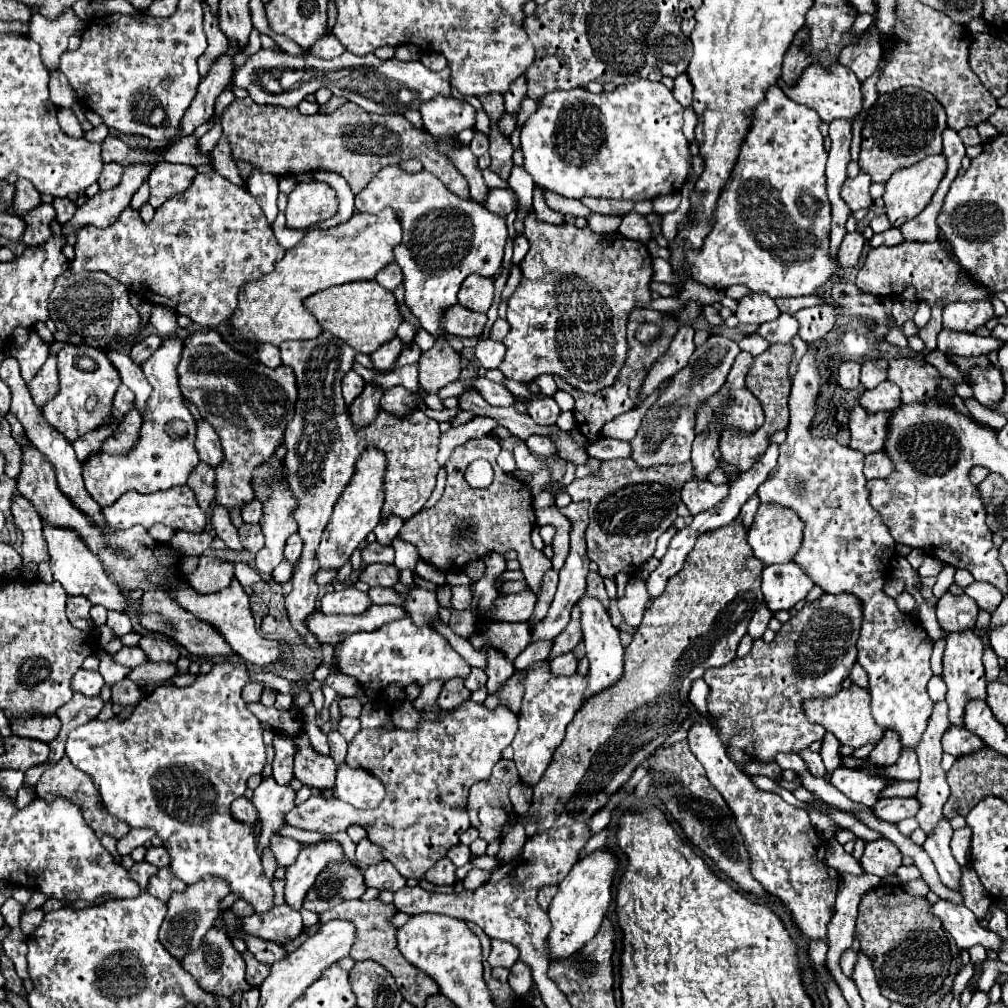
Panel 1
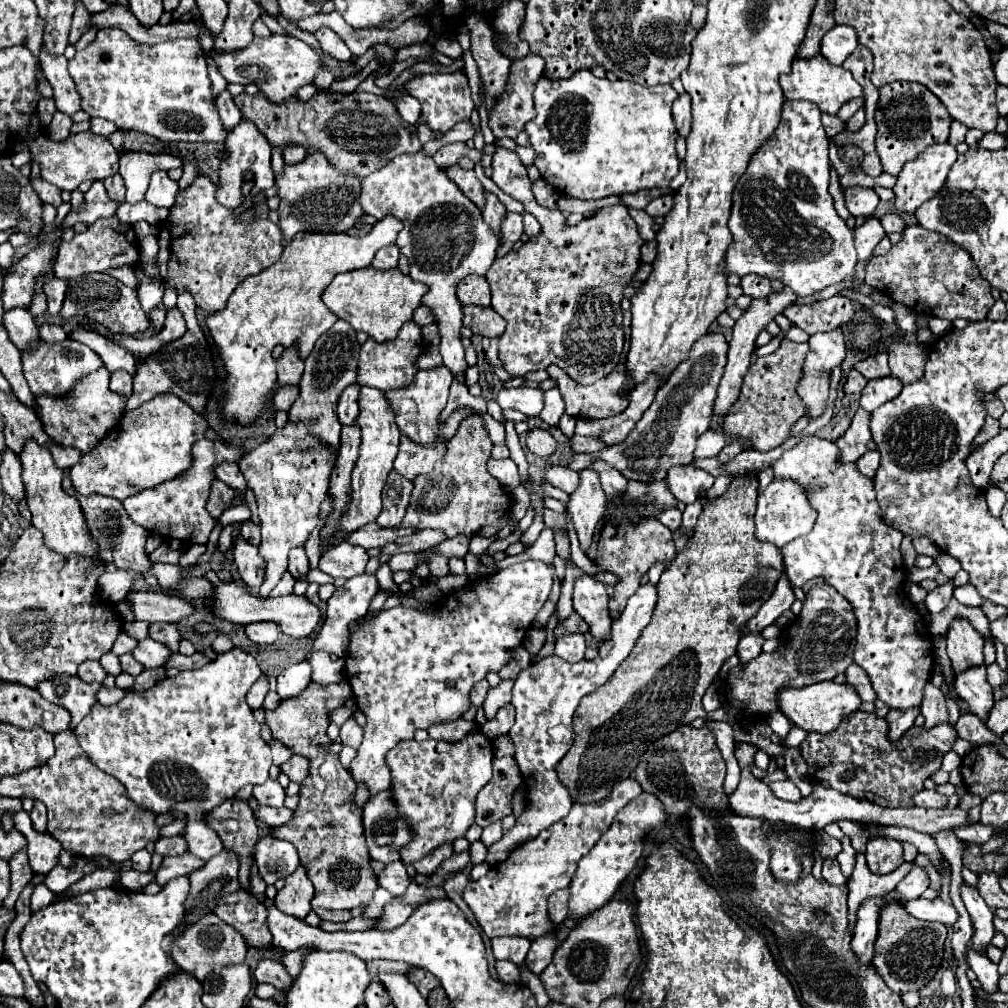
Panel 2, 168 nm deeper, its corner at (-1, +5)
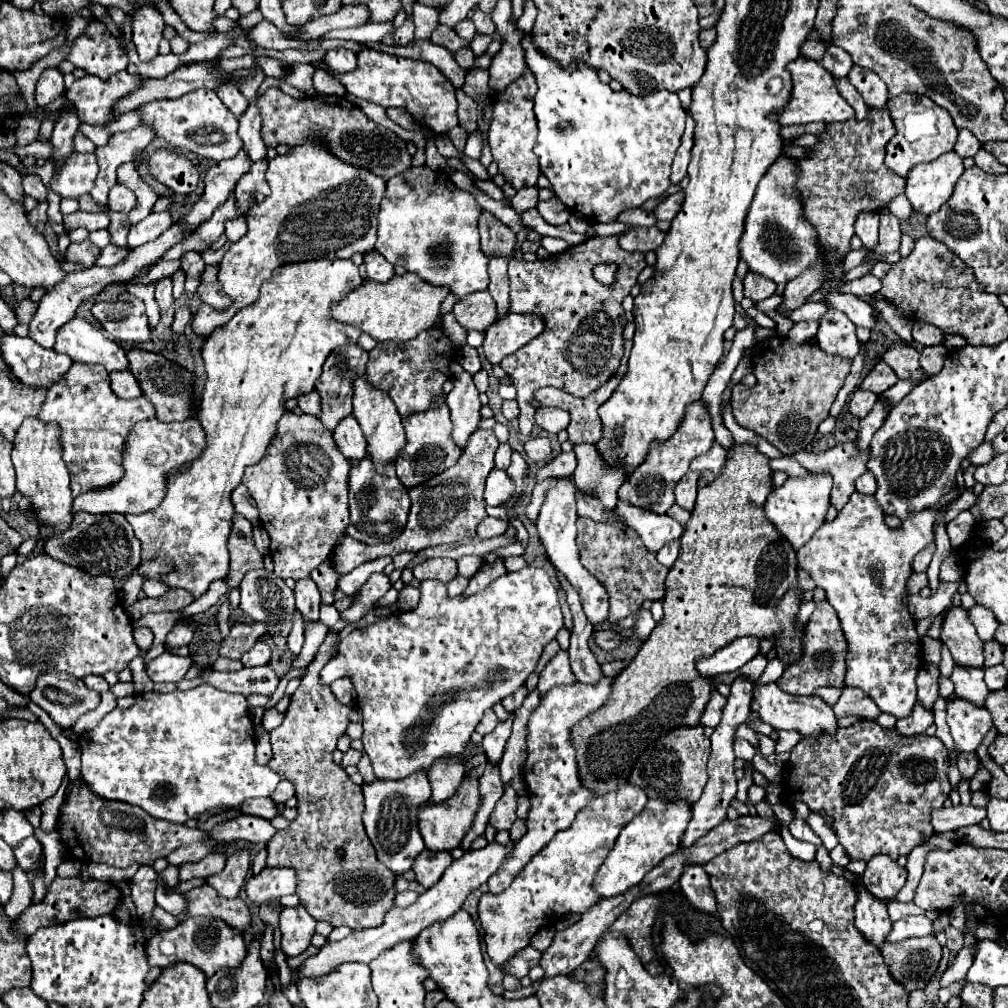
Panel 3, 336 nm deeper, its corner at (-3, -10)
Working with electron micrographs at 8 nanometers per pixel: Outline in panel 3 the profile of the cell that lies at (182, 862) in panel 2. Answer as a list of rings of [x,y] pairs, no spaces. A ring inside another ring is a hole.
[[[214,851],[196,863],[184,863],[180,867],[180,881],[188,881],[192,877],[210,877],[214,873],[220,873],[224,863],[226,863],[224,851]]]

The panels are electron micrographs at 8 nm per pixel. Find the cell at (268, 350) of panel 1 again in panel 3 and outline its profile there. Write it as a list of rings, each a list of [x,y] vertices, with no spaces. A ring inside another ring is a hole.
[[[312,391],[312,393],[308,393],[308,395],[300,395],[298,407],[302,409],[302,413],[320,415],[320,395],[318,395],[316,391]]]

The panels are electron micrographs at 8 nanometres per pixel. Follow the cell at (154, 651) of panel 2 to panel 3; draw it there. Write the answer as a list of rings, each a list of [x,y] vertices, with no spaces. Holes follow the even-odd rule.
[[[162,653],[160,657],[156,657],[154,661],[148,663],[148,677],[154,681],[154,683],[164,683],[164,681],[170,681],[170,683],[178,683],[184,679],[186,671],[192,667],[192,657],[180,657],[180,655],[174,655],[174,653]]]

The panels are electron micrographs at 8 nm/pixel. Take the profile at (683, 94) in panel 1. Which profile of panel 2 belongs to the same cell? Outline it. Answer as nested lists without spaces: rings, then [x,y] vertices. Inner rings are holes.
[[[684,92],[674,100],[672,106],[674,112],[674,122],[678,124],[678,134],[688,136],[692,130],[692,114],[690,114],[690,94]]]

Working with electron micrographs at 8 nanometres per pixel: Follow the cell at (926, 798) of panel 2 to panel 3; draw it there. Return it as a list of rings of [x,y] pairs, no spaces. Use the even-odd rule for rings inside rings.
[[[958,805],[950,809],[944,807],[932,813],[932,825],[936,833],[956,831],[958,827],[968,825],[980,825],[982,819],[986,819],[986,807],[974,807],[974,805]]]

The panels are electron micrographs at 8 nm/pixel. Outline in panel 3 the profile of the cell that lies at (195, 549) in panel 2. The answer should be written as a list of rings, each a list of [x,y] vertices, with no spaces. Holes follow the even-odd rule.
[[[144,581],[142,591],[144,591],[146,597],[160,597],[160,595],[164,595],[168,591],[168,587],[164,583],[160,583],[160,581]]]

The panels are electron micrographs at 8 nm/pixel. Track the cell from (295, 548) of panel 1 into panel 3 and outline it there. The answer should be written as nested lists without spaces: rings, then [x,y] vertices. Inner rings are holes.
[[[306,577],[296,581],[296,607],[302,613],[304,621],[320,621],[320,591],[316,587],[316,583]]]

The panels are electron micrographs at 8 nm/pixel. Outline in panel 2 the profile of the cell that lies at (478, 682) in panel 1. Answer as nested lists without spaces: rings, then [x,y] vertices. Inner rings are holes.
[[[480,680],[480,682],[476,682],[476,684],[472,686],[472,690],[470,690],[470,700],[472,700],[474,706],[482,706],[482,700],[486,698],[488,688],[490,688],[490,686],[488,686],[486,680]]]

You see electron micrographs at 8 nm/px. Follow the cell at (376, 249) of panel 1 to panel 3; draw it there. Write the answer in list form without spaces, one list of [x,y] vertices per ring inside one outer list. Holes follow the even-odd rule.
[[[318,259],[280,267],[280,271],[262,283],[260,297],[252,305],[238,311],[228,327],[214,331],[204,341],[202,359],[206,369],[206,383],[196,419],[206,433],[206,447],[200,457],[166,475],[166,495],[154,511],[126,515],[126,521],[132,525],[136,539],[142,543],[142,561],[138,567],[140,575],[162,581],[170,589],[182,587],[194,599],[204,595],[212,581],[224,579],[228,575],[228,537],[234,517],[230,495],[242,483],[244,467],[260,463],[266,449],[270,447],[270,441],[278,429],[278,421],[286,413],[286,401],[314,391],[314,383],[322,373],[326,357],[336,347],[358,341],[362,331],[336,321],[330,313],[330,305],[344,299],[344,295],[356,289],[360,283],[362,277],[352,261]]]

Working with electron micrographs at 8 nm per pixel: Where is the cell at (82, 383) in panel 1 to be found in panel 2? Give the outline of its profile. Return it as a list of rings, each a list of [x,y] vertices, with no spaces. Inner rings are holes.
[[[66,338],[62,344],[50,346],[50,350],[44,342],[40,342],[40,348],[46,348],[46,350],[26,352],[26,356],[22,358],[24,376],[26,376],[34,396],[46,394],[46,396],[52,396],[52,398],[64,398],[84,376],[88,376],[88,374],[92,374],[92,372],[96,372],[104,366],[100,356],[94,350],[90,350],[86,344],[76,342],[72,338]],[[48,352],[52,352],[52,354],[48,354]]]

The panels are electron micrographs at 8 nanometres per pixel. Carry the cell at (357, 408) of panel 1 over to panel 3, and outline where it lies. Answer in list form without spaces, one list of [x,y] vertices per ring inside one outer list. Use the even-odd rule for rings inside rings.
[[[330,559],[320,563],[320,567],[316,567],[316,571],[312,571],[310,575],[314,579],[314,583],[320,589],[322,595],[322,603],[324,605],[332,605],[334,603],[334,591],[336,591],[336,583],[338,583],[338,575],[336,571],[332,571],[332,563]]]

